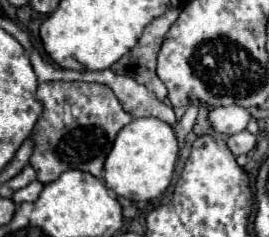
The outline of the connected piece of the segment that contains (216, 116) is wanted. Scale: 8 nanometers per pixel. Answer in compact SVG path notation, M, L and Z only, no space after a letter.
M239 105L229 107L217 107L209 113L209 121L215 131L225 135L235 135L247 127L247 123L253 119L251 111Z

